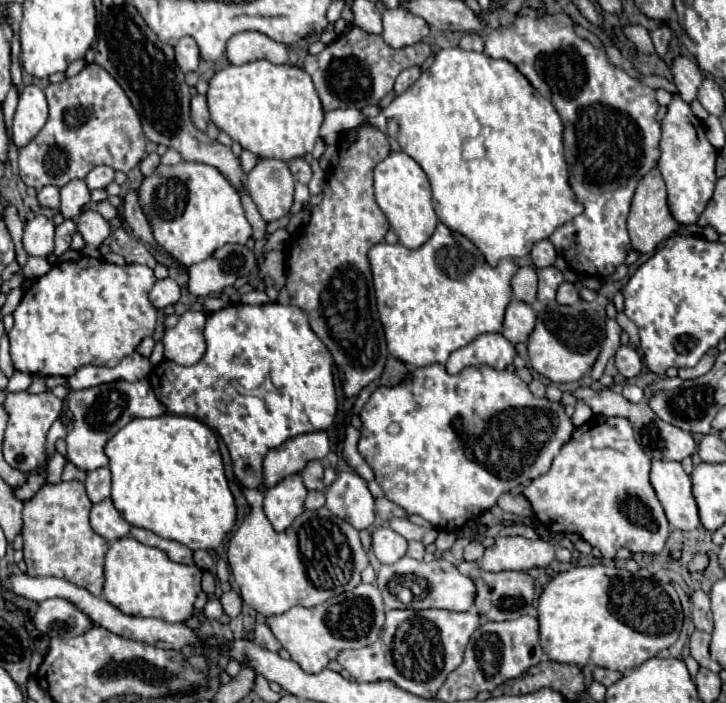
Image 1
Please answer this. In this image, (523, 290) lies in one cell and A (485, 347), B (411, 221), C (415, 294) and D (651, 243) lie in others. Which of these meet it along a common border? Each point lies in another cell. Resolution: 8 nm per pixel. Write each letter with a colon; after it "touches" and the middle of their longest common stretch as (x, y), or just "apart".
A: apart
B: apart
C: touches (511, 279)
D: apart

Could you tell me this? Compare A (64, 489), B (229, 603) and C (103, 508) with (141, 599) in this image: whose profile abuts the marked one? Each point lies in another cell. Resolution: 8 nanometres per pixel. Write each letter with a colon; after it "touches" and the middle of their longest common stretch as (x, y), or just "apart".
A: touches (103, 569)
B: apart
C: touches (118, 538)

